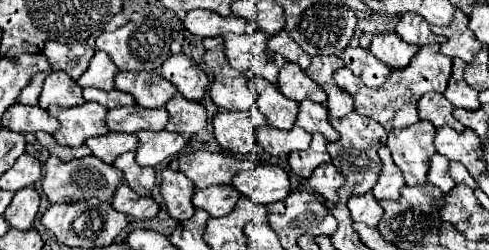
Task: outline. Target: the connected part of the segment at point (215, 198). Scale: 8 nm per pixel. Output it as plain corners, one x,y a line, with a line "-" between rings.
213,185
209,189
197,189
193,195
193,205
205,209
211,217
223,217
231,213
239,199
239,191
231,185

